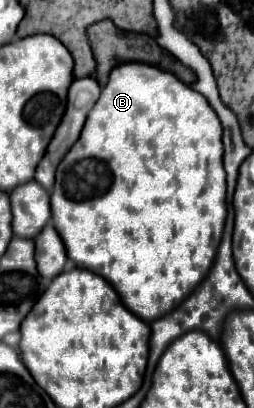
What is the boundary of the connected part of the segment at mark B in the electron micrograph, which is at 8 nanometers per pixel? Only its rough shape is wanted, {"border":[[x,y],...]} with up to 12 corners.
{"border":[[117,66],[57,168],[69,258],[153,322],[213,268],[223,130]]}

